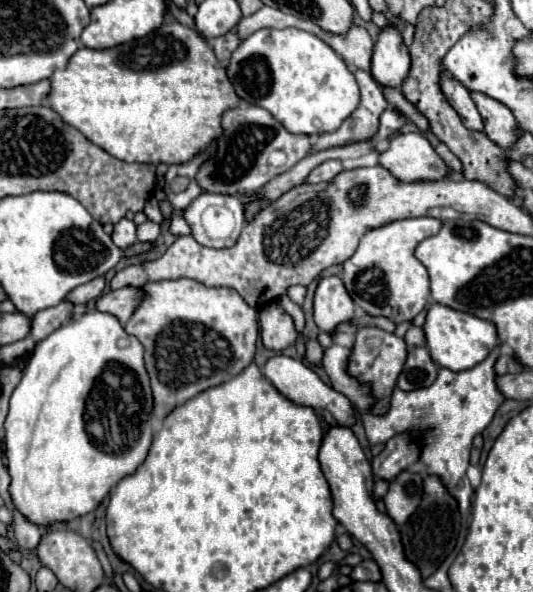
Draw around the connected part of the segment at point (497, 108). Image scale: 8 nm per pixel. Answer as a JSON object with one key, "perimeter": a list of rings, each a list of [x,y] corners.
{"perimeter":[[[471,92],[471,98],[485,122],[485,134],[503,150],[511,146],[517,138],[517,122],[511,110],[499,100],[481,92]]]}

